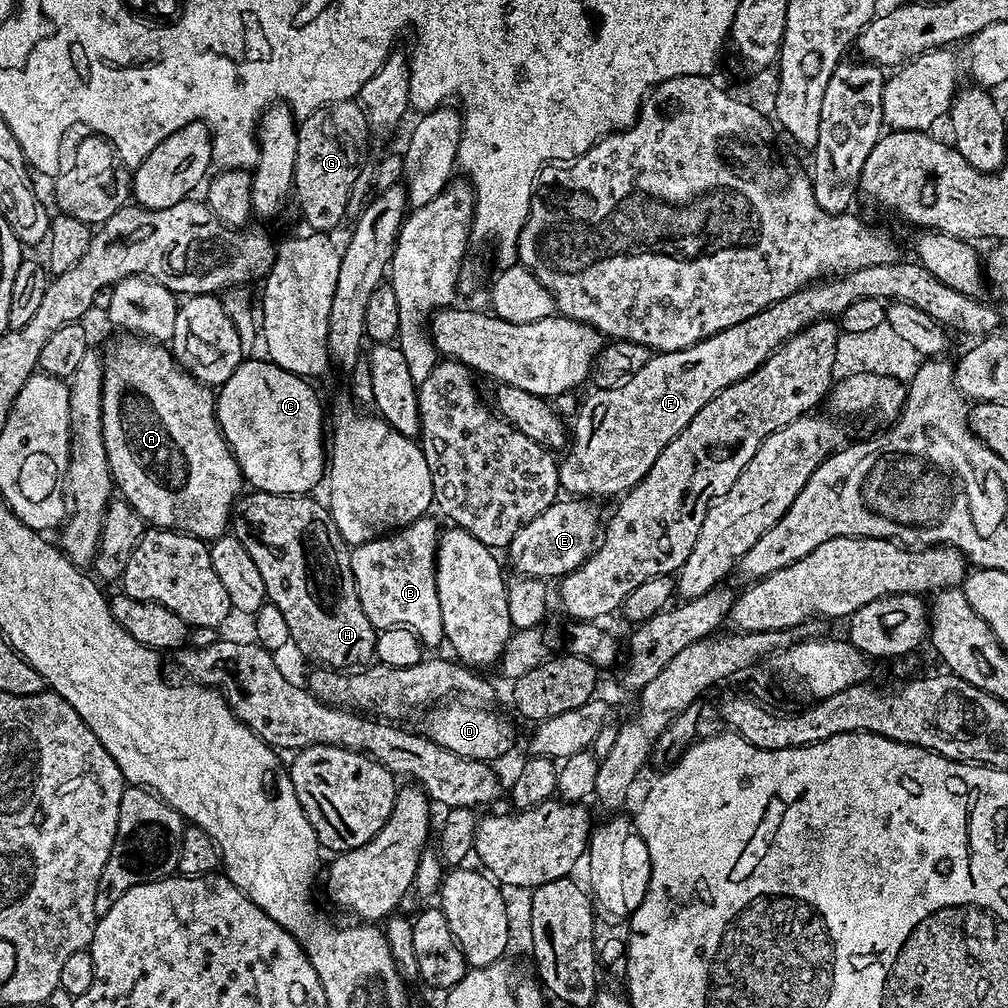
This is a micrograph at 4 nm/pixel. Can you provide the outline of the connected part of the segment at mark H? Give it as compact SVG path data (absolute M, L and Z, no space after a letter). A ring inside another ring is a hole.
M249 491L237 503L234 509L234 515L230 521L230 532L239 538L242 546L246 546L246 551L250 558L254 558L254 566L258 566L258 571L262 574L262 582L266 582L266 594L268 595L267 603L273 604L282 612L286 618L286 624L289 626L291 643L296 646L297 650L304 656L309 656L313 660L313 665L323 666L325 669L335 670L356 670L361 666L371 665L376 656L376 640L378 629L366 618L366 610L362 610L362 602L358 602L358 590L354 582L354 570L350 570L350 558L352 557L352 548L344 541L338 526L334 522L332 513L328 511L323 503L320 504L308 494L299 496L283 496L282 494L270 494L269 492Z

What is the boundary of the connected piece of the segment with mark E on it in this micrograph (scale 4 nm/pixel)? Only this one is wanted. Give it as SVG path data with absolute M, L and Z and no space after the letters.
M557 498L538 518L534 518L509 542L506 555L524 578L532 577L545 582L551 576L561 578L581 567L598 544L602 520L596 517L595 503L584 498Z

